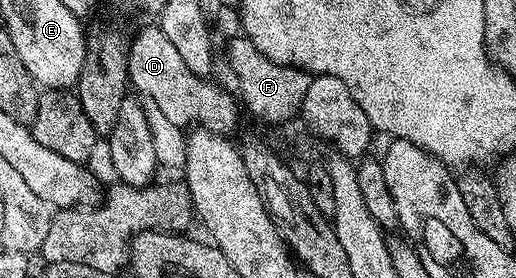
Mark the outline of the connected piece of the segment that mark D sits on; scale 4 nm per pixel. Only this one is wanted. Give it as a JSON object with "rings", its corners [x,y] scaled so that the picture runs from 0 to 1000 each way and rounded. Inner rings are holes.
{"rings":[[[297,83],[283,90],[289,90],[283,104],[269,108],[266,122],[260,115],[250,151],[250,306],[266,317],[264,331],[273,349],[300,356],[331,442],[407,464],[411,478],[430,486],[450,482],[459,450],[461,353],[426,320],[413,284],[372,263],[312,101]]]}

